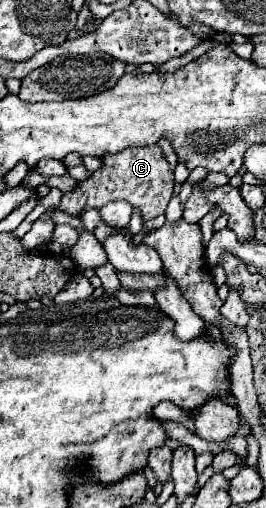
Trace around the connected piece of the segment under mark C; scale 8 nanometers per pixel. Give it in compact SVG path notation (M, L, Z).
M158 145L148 147L128 147L120 153L104 155L102 167L94 171L88 179L80 181L72 191L62 193L60 203L54 207L56 211L64 211L72 217L80 217L90 209L102 209L110 201L128 201L134 209L140 211L142 221L150 221L158 215L164 215L166 205L172 197L174 171L166 161L162 149Z

